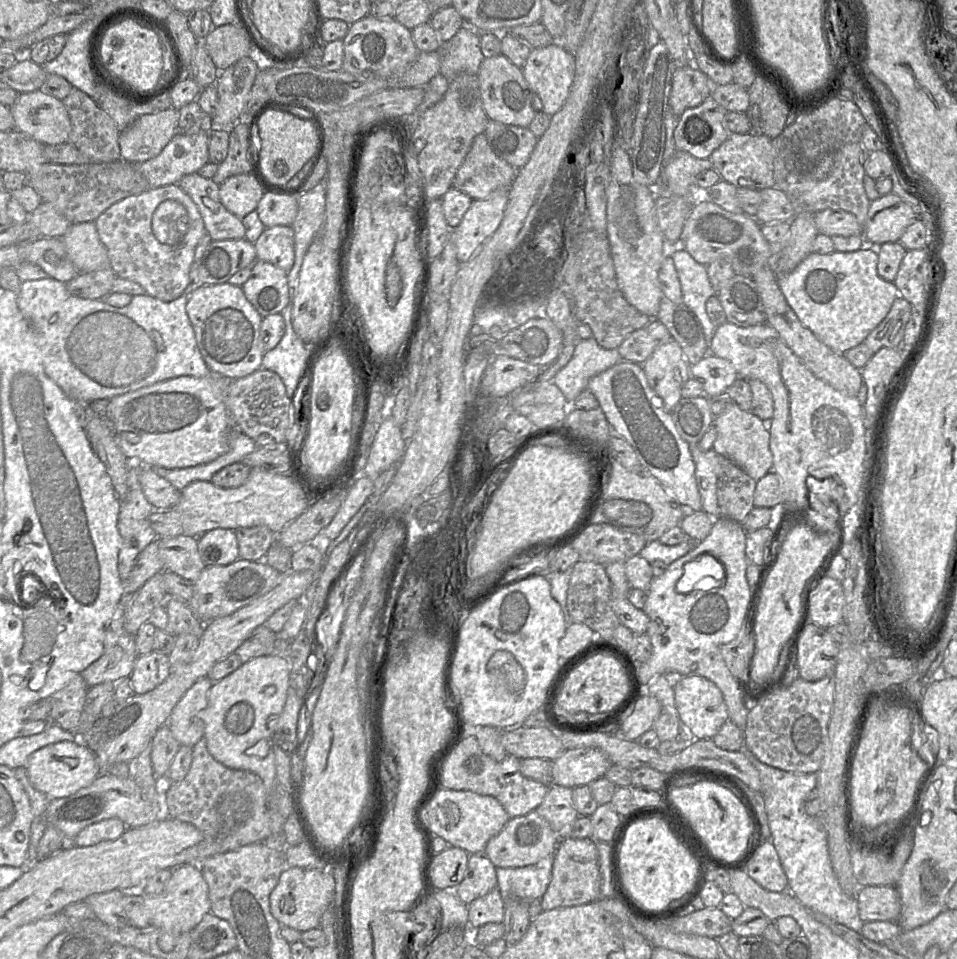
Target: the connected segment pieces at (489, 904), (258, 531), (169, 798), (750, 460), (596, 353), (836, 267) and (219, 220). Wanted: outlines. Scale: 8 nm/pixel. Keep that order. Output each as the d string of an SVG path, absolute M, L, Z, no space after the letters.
M497 887L468 905L468 923L476 930L487 923L502 923L504 919L504 901Z
M266 526L240 527L234 531L241 559L263 561L271 545L276 542L276 534Z
M203 736L193 747L193 759L187 775L184 777L183 780L173 782L169 789L166 791L166 793L162 794L162 805L159 817L157 819L165 819L167 817L171 817L184 822L188 822L194 825L202 833L203 840L196 845L198 864L200 864L208 857L233 851L242 846L249 845L255 842L262 842L266 840L268 837L272 836L270 828L270 815L267 808L267 797L268 791L264 785L263 780L258 775L245 770L228 768L221 764L220 762L216 761L209 753L206 739Z
M732 402L721 415L714 418L713 426L717 433L712 448L715 452L733 461L755 481L768 473L773 465L770 433L765 429L763 421L752 411L744 411Z
M594 337L579 339L570 361L554 376L553 383L568 402L573 402L590 378L624 361L617 349L602 348Z
M870 245L852 252L811 252L791 273L778 278L778 284L801 323L830 349L845 353L864 342L899 296L895 284L878 275L877 265L877 247Z
M198 172L183 176L177 184L198 207L212 240L245 238L242 219L229 212L220 200L220 184L202 177Z

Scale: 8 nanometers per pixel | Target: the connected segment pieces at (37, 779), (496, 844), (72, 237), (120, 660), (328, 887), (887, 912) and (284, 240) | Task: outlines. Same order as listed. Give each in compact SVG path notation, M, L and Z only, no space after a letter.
M80 740L61 741L40 748L29 756L26 770L33 787L50 800L74 794L102 773L94 754Z
M533 811L525 816L510 818L504 828L489 840L484 854L496 868L518 868L536 864L543 858L554 855L559 843L560 839L547 821Z
M94 221L71 223L61 239L79 273L111 268L107 249L99 238Z
M126 596L104 631L102 656L80 673L89 688L104 682L117 682L132 673L138 654L135 635L124 628L125 608Z
M287 867L269 896L270 912L281 924L304 932L319 927L322 914L334 898L335 881L329 869Z
M867 886L857 894L860 919L866 922L897 922L901 912L901 902L895 886Z
M291 225L265 228L254 243L257 260L269 262L288 273L295 260L294 229Z

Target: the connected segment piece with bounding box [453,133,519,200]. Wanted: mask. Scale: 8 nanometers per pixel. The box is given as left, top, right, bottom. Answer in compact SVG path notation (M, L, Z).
M482 133L474 138L455 175L453 187L473 200L484 199L499 187L510 187L517 170L494 153Z

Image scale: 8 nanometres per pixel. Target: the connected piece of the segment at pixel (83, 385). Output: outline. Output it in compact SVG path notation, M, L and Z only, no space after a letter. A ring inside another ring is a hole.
M22 262L15 267L15 271L18 278L22 281L20 291L16 294L18 307L36 333L37 345L39 346L41 352L45 373L62 389L68 398L70 398L76 405L79 406L79 408L88 405L94 400L110 400L113 397L136 391L138 389L148 387L157 382L168 379L183 376L206 377L210 374L213 374L201 355L196 342L193 327L186 311L188 299L193 291L198 288L197 284L190 282L181 296L171 302L163 302L155 297L143 294L132 296L131 302L125 307L113 307L107 304L105 299L90 300L70 294L66 288L65 283L49 277L49 275L36 264Z

